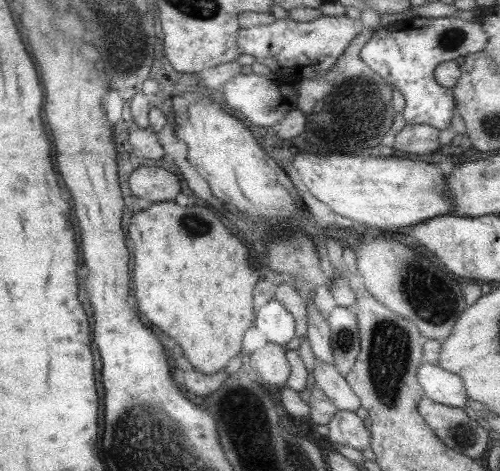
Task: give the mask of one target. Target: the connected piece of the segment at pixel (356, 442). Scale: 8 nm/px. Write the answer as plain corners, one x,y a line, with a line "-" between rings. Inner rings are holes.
338,410
327,425
327,437
335,444
351,446
363,451
371,446
371,431
356,412

